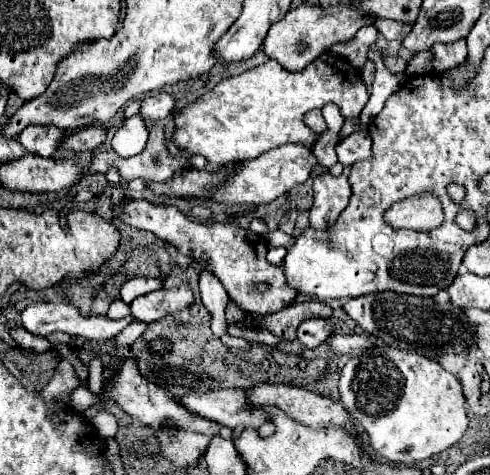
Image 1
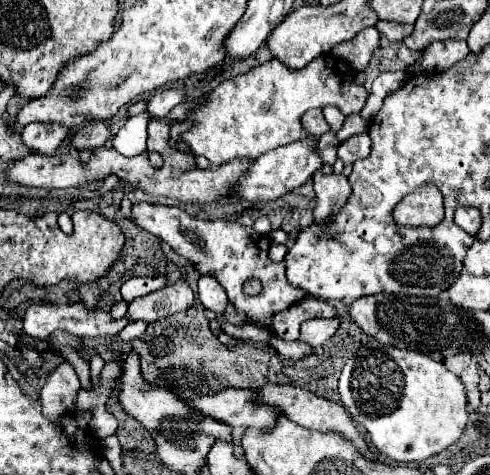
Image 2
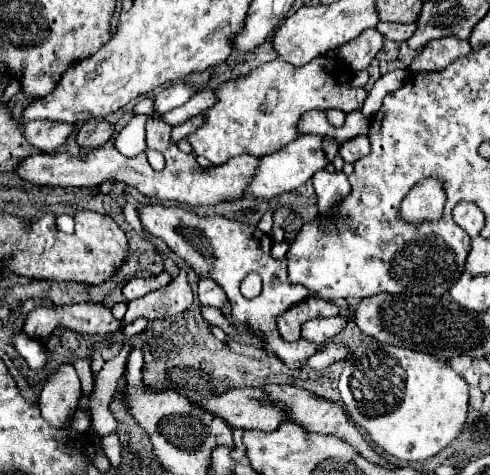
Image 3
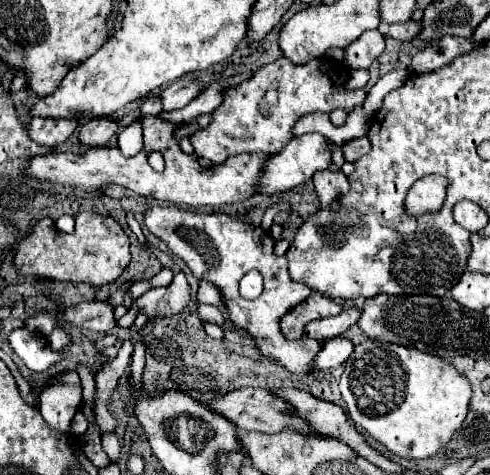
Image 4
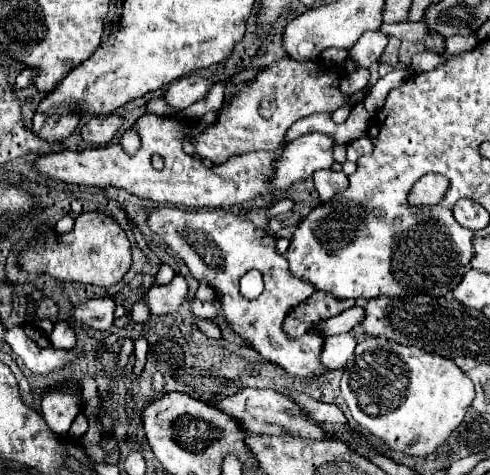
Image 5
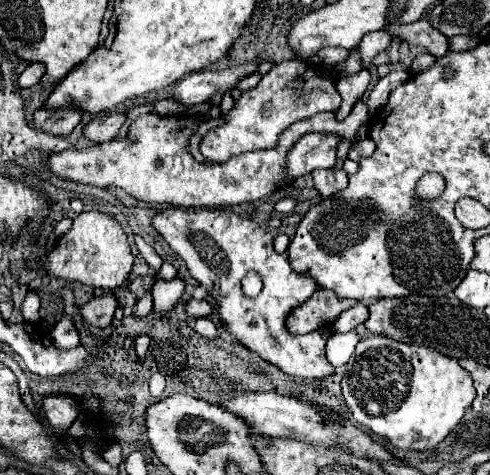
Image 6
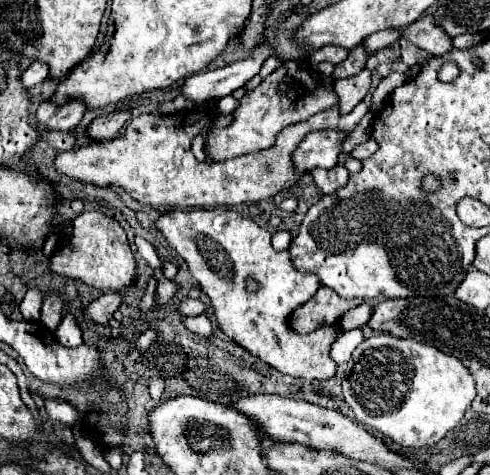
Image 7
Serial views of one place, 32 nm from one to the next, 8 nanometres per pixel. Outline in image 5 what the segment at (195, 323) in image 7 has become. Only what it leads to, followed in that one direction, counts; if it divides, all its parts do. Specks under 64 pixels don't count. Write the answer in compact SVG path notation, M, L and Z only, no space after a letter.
M198 320L196 326L198 326L198 330L204 332L208 338L220 339L220 328L218 328L212 320Z

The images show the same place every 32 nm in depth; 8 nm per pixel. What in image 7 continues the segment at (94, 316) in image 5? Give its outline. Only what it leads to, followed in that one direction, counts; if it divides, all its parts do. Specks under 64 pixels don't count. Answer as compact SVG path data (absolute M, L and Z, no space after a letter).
M106 292L102 294L98 300L94 300L90 306L86 306L86 312L90 314L92 320L106 324L112 320L114 312L120 308L120 304L124 302L124 296L118 292Z

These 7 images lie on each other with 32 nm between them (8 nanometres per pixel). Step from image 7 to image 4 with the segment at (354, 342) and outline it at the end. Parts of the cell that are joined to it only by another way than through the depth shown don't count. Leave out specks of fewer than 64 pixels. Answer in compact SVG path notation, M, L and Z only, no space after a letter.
M346 336L330 338L330 340L324 342L324 346L322 346L322 350L320 350L318 358L316 358L316 364L318 364L320 370L336 368L336 366L340 366L340 364L344 364L348 360L352 350L354 350L354 344Z

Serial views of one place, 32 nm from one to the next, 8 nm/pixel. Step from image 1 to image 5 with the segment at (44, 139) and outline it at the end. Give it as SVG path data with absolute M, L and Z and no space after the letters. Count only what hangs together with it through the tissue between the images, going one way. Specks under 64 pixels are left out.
M36 112L32 120L32 130L46 140L66 140L78 126L78 120L80 120L78 114L46 116L42 112Z

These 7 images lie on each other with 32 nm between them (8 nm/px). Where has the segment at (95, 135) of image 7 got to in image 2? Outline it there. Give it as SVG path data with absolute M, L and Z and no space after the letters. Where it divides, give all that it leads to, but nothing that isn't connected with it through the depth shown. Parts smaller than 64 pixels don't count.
M92 122L92 124L86 124L84 128L80 128L74 138L72 138L72 144L78 148L78 150L94 150L94 148L100 148L106 144L106 140L110 138L110 126L108 122Z

